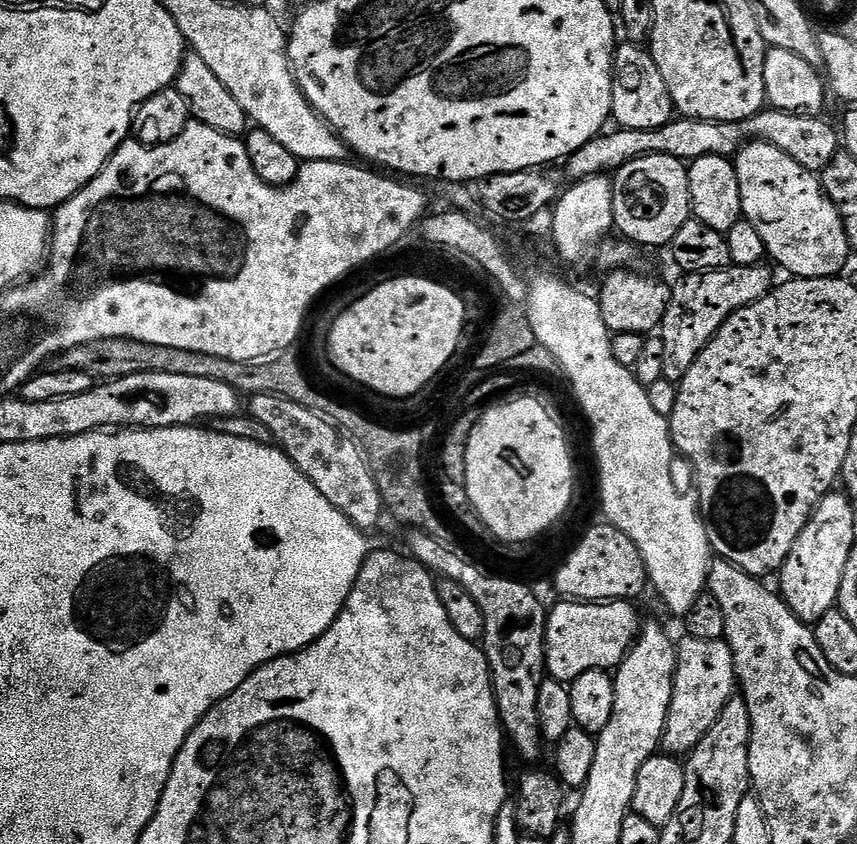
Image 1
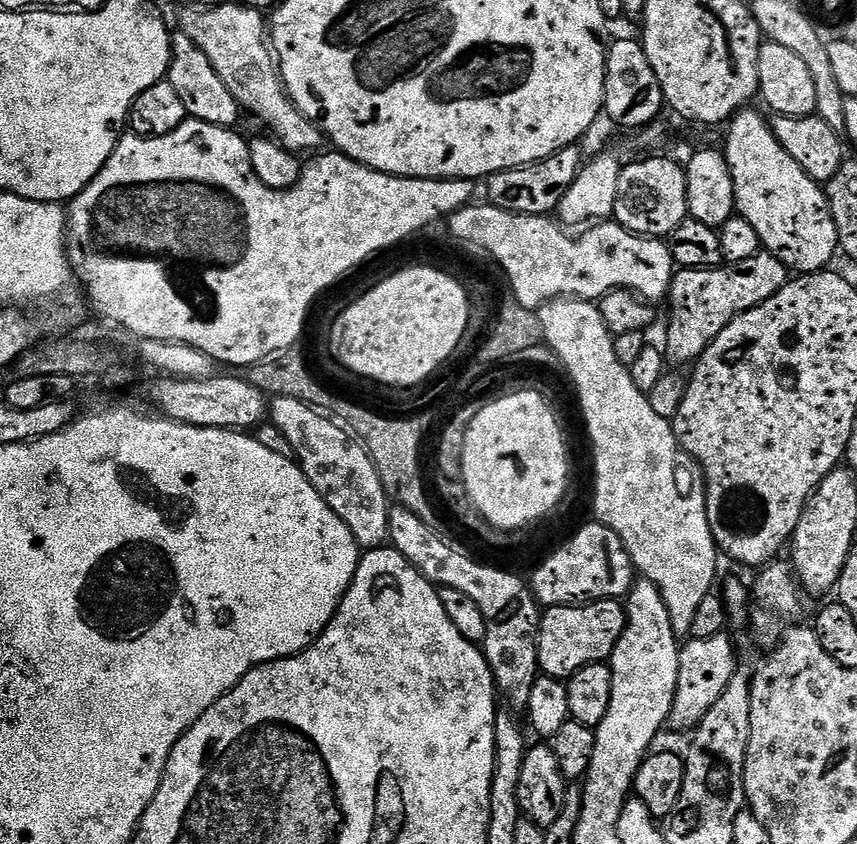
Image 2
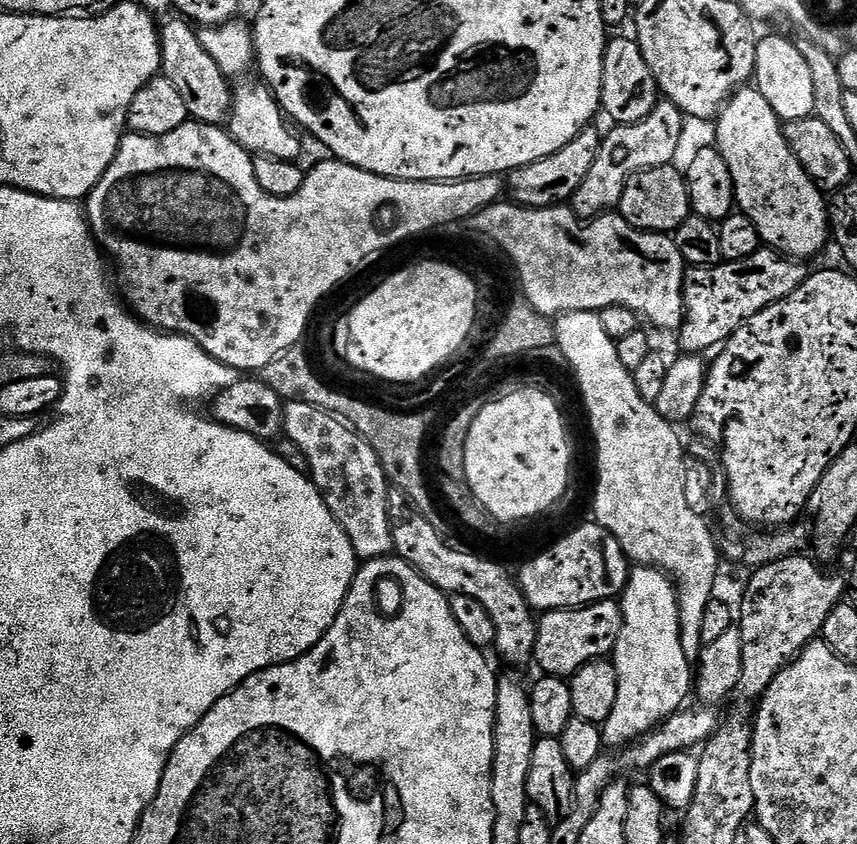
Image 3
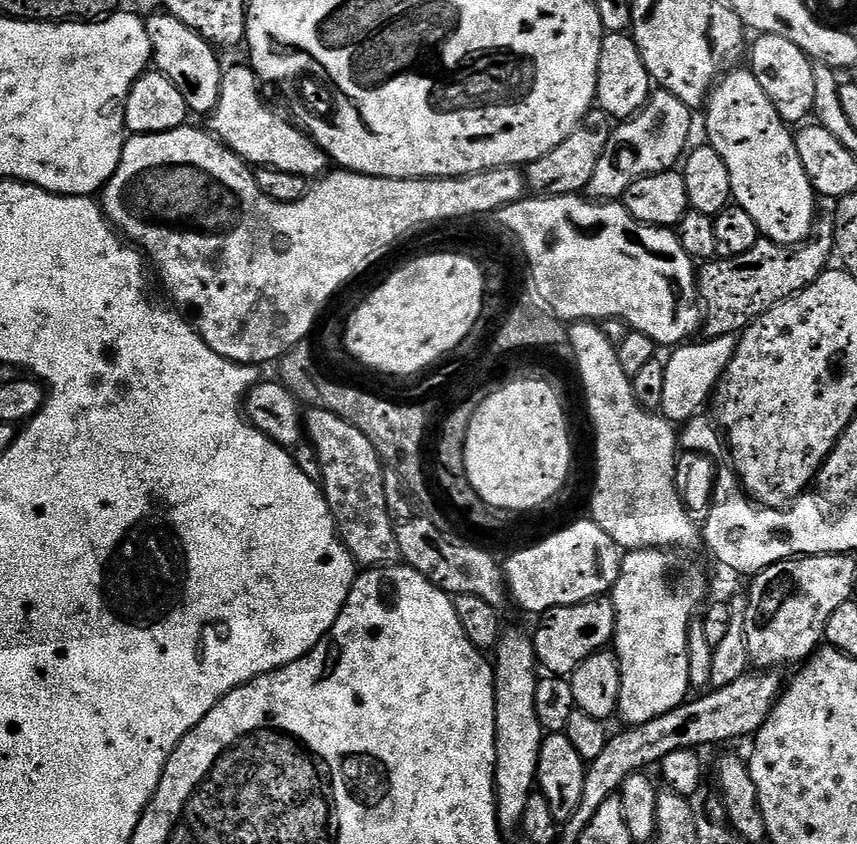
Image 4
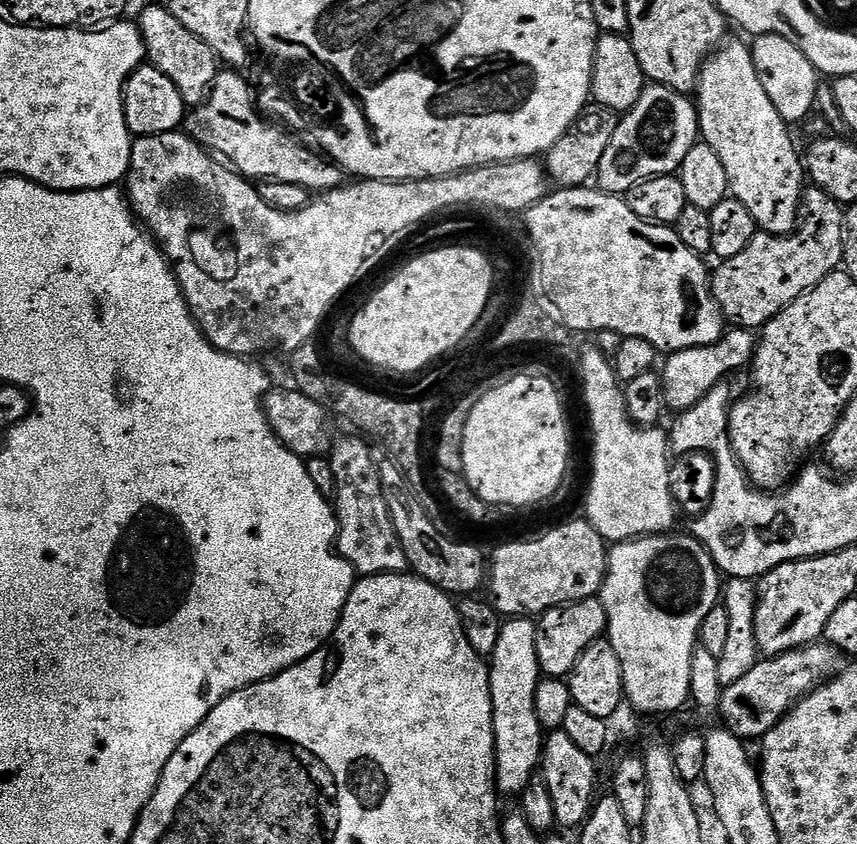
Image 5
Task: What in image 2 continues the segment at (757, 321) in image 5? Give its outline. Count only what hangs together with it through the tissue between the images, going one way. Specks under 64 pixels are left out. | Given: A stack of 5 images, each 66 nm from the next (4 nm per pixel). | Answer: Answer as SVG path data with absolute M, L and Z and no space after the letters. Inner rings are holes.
M761 250L754 258L746 258L746 262L741 264L718 268L680 268L672 277L668 337L662 343L667 363L695 365L735 316L774 298L774 294L778 294L789 279L789 268L767 250Z

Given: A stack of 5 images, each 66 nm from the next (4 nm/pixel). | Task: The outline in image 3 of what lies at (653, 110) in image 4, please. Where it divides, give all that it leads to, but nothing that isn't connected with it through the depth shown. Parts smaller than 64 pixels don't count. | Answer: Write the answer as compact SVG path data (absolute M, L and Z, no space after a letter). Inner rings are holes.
M661 99L642 118L633 124L622 124L613 127L612 133L605 135L600 142L598 158L590 166L582 186L572 196L570 207L577 217L591 218L611 213L619 205L626 182L643 168L666 168L673 163L676 151L680 148L680 139L684 136L686 117L669 100Z

